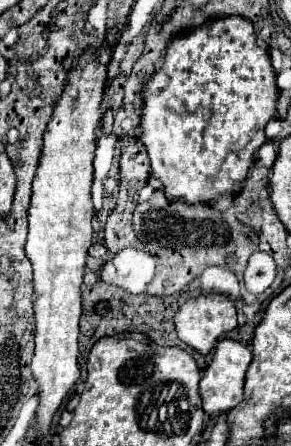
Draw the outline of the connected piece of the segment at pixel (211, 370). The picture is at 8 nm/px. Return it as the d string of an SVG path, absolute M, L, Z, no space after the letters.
M224 338L218 342L214 350L214 358L210 366L204 370L204 376L200 380L200 396L202 396L202 406L206 414L228 412L244 400L244 374L250 362L252 362L252 350L248 346L230 338Z

